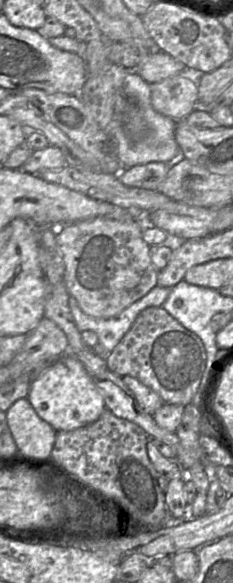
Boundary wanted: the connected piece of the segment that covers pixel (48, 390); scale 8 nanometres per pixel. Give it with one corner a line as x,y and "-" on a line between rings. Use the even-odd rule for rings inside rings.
68,353
34,379
27,399
37,415
56,431
72,431
85,427
98,420
106,409
92,376
75,356

